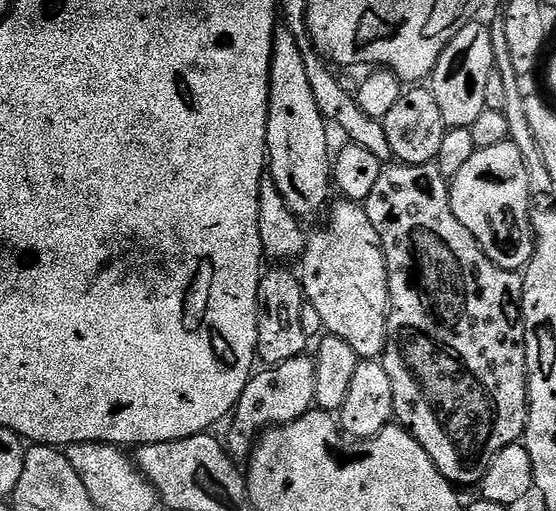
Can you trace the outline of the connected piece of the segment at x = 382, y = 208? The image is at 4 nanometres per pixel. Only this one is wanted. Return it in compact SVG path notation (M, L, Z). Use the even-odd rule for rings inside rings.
M397 163L396 168L388 166L381 171L374 190L370 190L366 201L366 211L370 218L370 226L380 239L380 248L384 252L384 262L388 271L388 321L384 338L382 365L392 387L394 420L401 428L417 440L430 454L434 466L444 477L453 484L479 485L488 473L488 467L493 458L502 450L509 448L523 437L524 427L528 421L528 375L526 374L526 342L524 341L524 322L520 314L520 286L522 276L520 272L511 272L498 267L478 246L478 242L454 218L454 210L450 206L448 197L449 181L431 164L402 164Z

